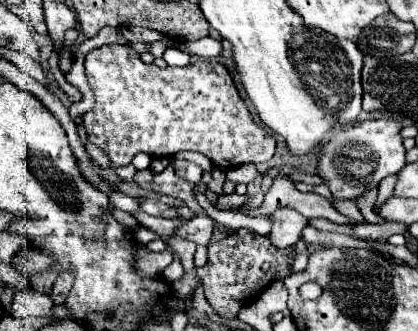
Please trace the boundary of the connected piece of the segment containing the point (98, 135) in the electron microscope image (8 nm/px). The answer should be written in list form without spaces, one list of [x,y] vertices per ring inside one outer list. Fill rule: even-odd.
[[[108,44],[86,56],[86,78],[96,98],[96,106],[82,116],[86,134],[116,166],[130,164],[138,152],[146,152],[152,158],[168,158],[182,150],[194,150],[208,156],[222,170],[248,164],[250,160],[268,162],[274,156],[274,136],[252,120],[230,72],[216,60],[196,60],[184,68],[158,68],[156,64],[144,64],[132,46]]]

